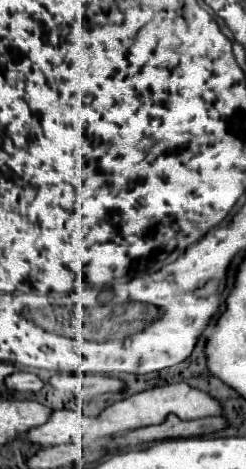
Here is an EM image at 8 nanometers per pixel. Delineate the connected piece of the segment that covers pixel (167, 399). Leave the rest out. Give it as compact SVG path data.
M169 384L169 386L159 386L153 390L133 394L125 400L119 400L107 406L97 418L87 418L75 410L55 410L51 412L49 422L45 422L45 426L35 426L33 430L29 430L27 440L43 448L57 446L57 444L69 444L69 442L77 446L89 446L93 442L101 442L103 438L111 438L113 434L121 434L121 432L135 430L135 428L149 426L149 424L161 424L169 414L175 414L181 420L195 420L203 416L217 416L221 412L223 412L221 404L213 400L209 394L197 388L189 388L187 384Z

